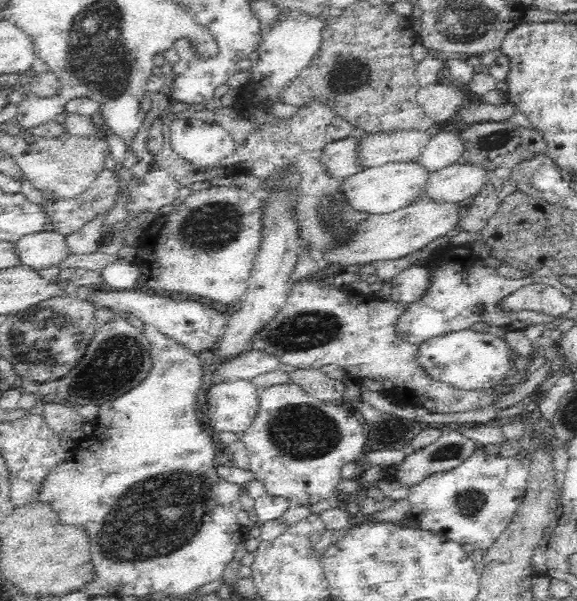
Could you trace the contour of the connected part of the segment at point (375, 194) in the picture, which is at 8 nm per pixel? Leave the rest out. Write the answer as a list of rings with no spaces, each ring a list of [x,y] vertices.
[[[393,162],[386,166],[363,169],[353,176],[343,179],[339,193],[345,200],[346,209],[358,217],[363,215],[385,215],[412,204],[420,197],[423,184],[427,182],[429,173],[416,162]]]

